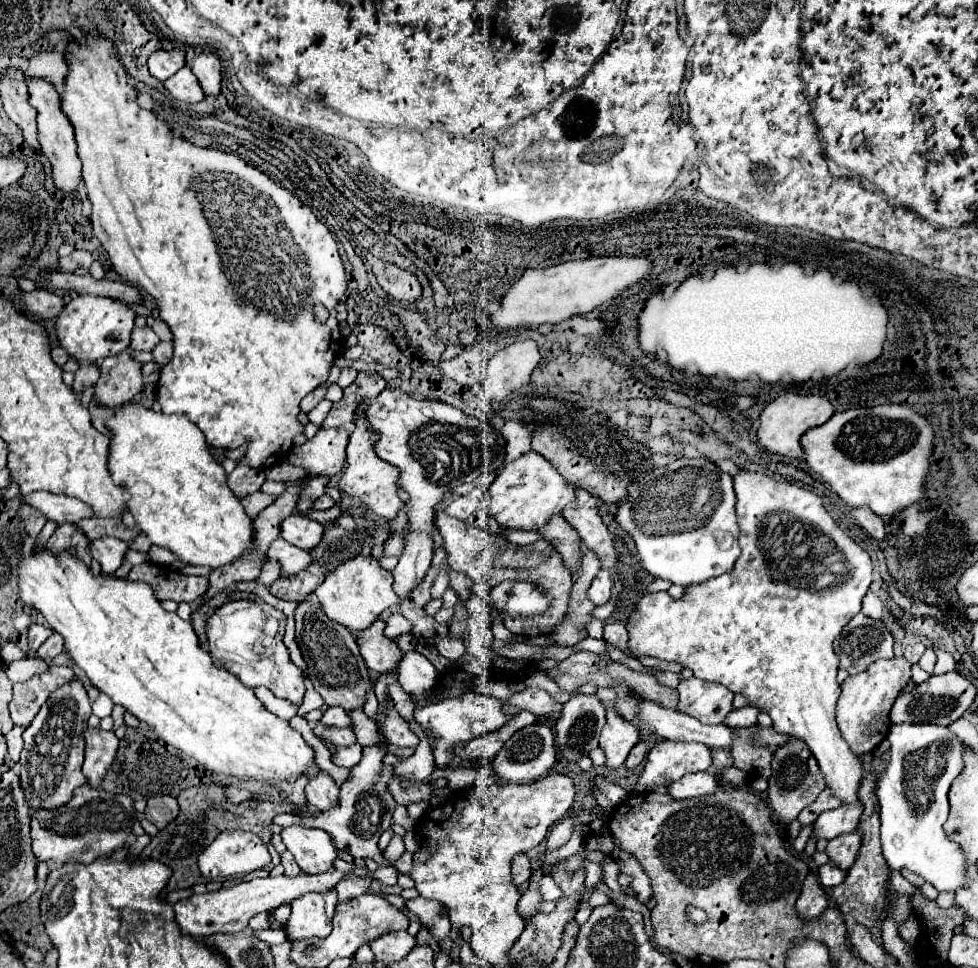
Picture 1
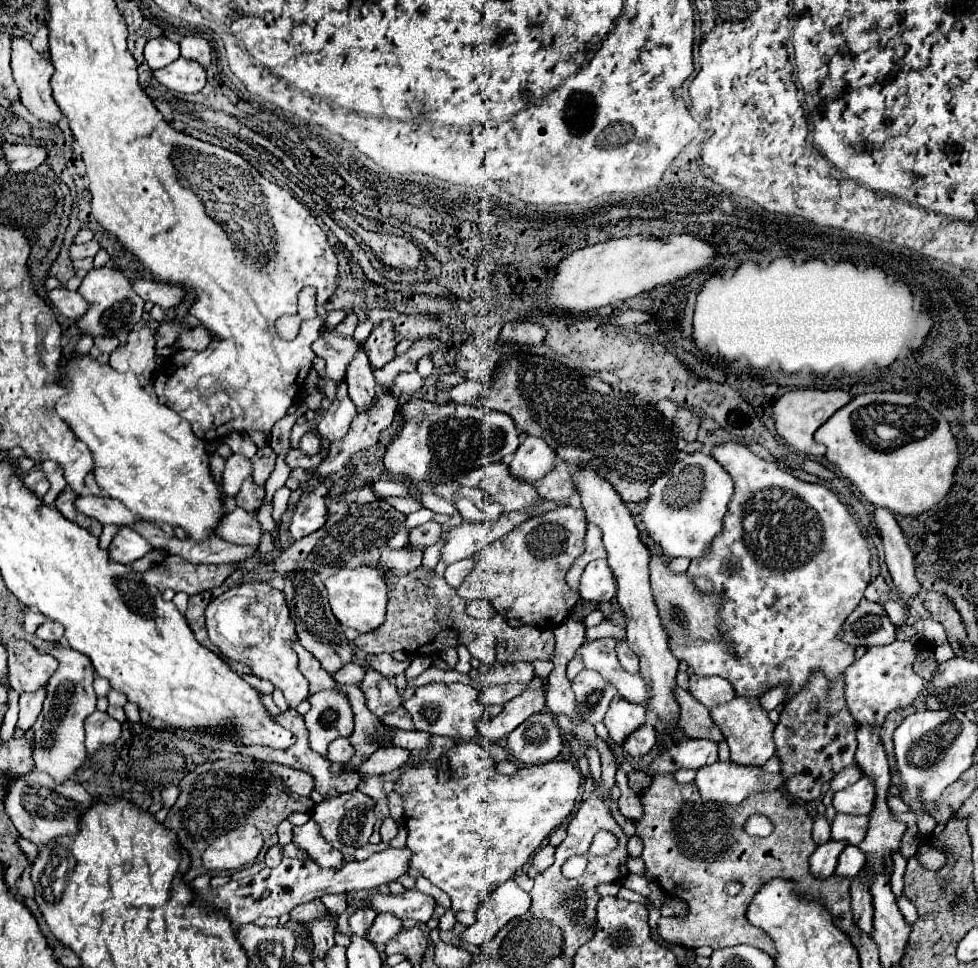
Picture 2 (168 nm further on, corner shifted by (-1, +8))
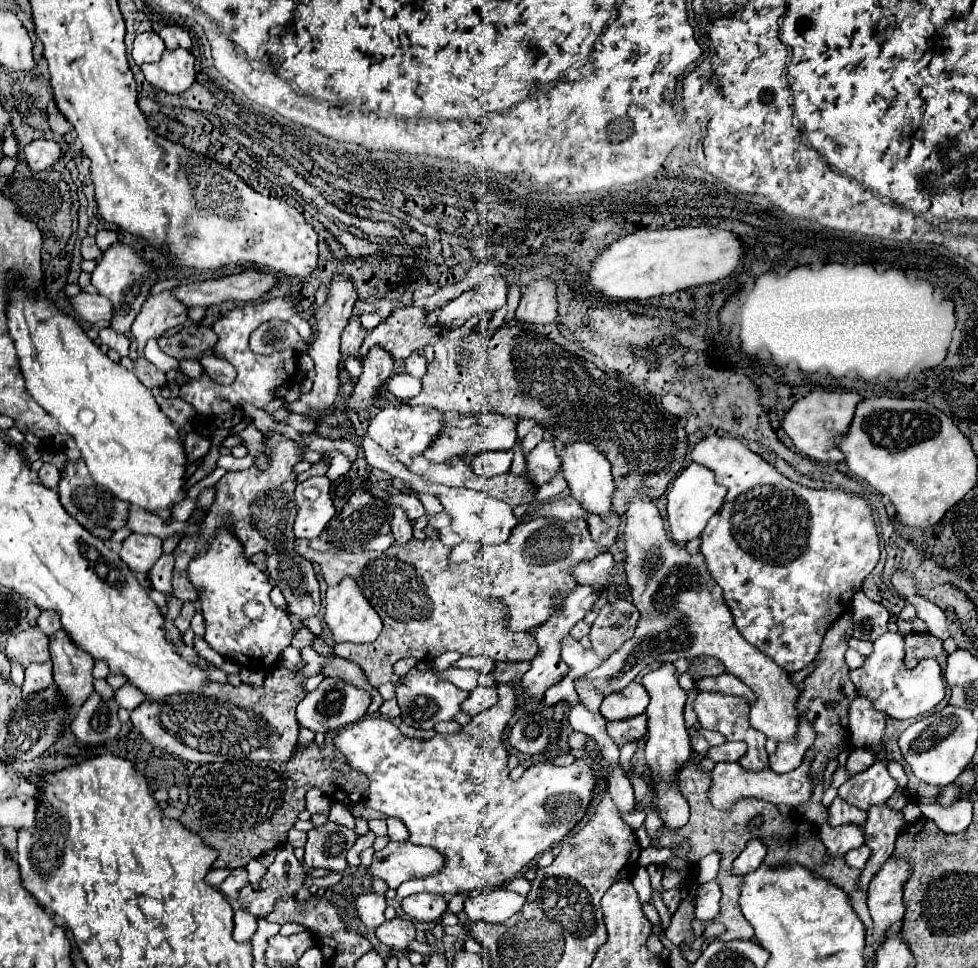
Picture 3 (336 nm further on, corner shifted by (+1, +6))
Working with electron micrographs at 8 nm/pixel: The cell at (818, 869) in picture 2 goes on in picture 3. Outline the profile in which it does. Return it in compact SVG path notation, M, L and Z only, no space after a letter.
M826 822L818 828L818 834L820 834L820 840L824 842L830 856L844 856L848 850L854 850L864 844L862 826L828 826L828 822Z

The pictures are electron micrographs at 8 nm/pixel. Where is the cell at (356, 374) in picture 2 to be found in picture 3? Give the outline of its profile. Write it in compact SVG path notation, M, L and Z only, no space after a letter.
M352 316L350 322L346 324L346 330L342 330L342 338L340 338L342 340L342 352L354 352L354 354L358 354L364 336L366 336L366 330L362 328L360 318Z

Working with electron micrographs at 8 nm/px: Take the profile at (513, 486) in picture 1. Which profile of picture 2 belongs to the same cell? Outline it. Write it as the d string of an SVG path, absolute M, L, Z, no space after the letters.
M528 436L514 452L508 470L514 478L536 484L554 468L554 464L554 450L542 438Z

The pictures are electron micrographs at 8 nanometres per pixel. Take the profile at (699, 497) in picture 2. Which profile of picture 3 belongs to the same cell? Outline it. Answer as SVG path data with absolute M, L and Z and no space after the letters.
M690 464L688 468L684 468L678 478L670 484L668 488L668 524L670 524L670 532L672 538L676 542L688 542L696 536L702 534L706 522L720 510L722 502L726 496L726 488L716 484L712 470L706 470L704 466L698 464Z

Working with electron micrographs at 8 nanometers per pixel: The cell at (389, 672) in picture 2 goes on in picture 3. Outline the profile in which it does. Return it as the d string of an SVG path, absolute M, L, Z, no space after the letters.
M312 648L302 650L304 658L308 660L306 668L300 670L300 678L292 674L284 664L274 664L274 670L268 670L264 676L262 688L254 688L250 684L230 686L230 684L206 684L200 694L174 694L174 698L164 698L164 702L150 702L144 700L138 708L132 710L132 724L140 730L140 734L152 744L166 752L172 752L184 760L190 762L222 762L222 758L230 760L278 760L286 762L292 756L292 750L298 740L298 720L296 720L296 706L306 696L302 690L302 682L310 678L312 674L318 674L322 668L322 662L328 662L326 658L320 658L314 654Z

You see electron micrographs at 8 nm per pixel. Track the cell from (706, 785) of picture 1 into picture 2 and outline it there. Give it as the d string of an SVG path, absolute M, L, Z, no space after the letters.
M714 762L696 770L694 784L704 800L740 804L752 792L778 788L784 784L784 778L780 774L768 774L758 766Z

